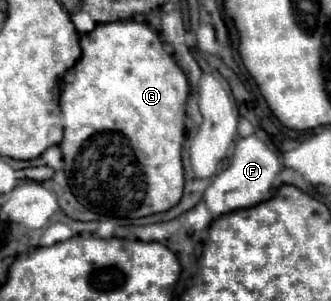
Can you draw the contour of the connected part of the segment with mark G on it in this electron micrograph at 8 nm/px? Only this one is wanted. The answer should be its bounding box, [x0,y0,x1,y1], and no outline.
[60,20,188,218]

